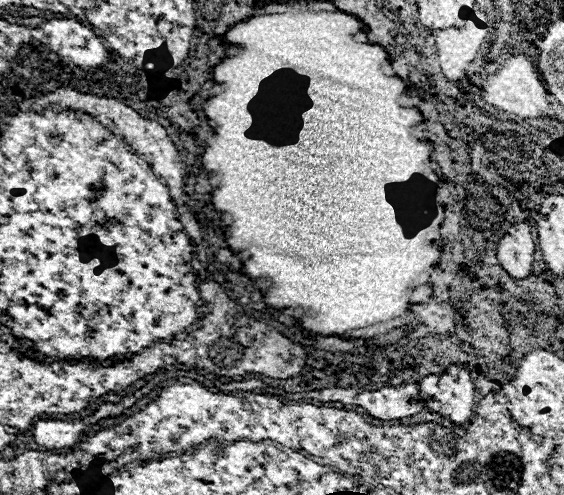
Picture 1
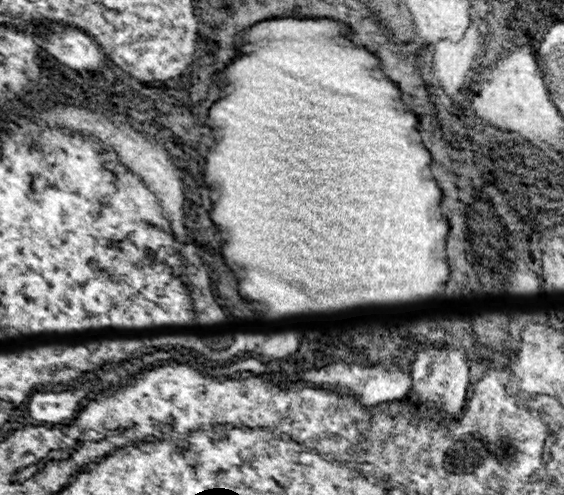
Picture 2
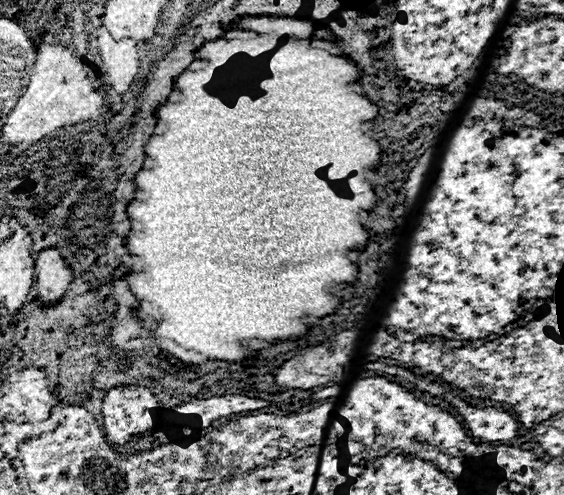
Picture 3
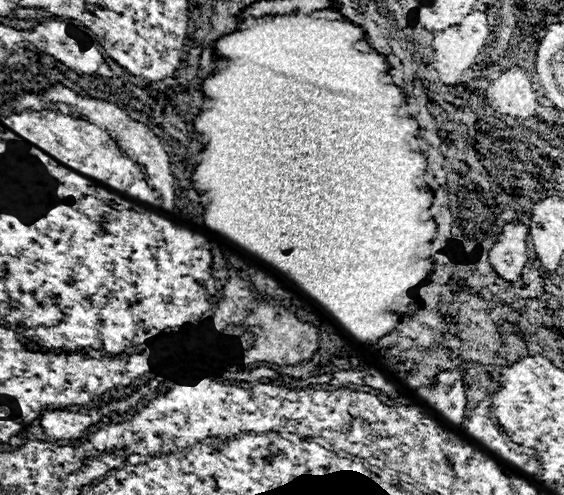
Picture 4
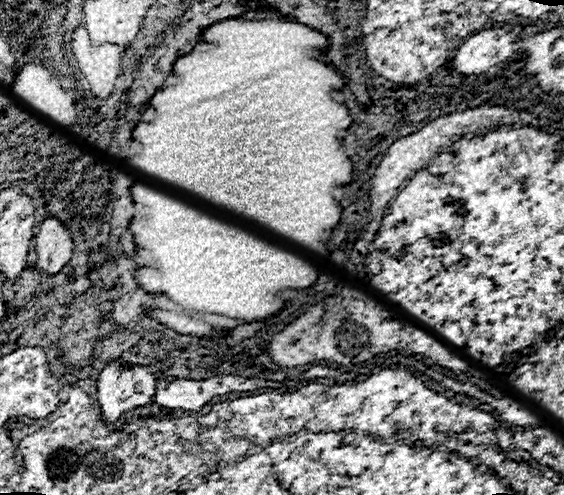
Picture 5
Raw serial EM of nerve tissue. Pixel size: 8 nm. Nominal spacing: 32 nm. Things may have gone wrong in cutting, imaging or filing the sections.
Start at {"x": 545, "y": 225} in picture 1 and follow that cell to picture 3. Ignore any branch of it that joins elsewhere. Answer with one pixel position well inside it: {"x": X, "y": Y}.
{"x": 6, "y": 254}

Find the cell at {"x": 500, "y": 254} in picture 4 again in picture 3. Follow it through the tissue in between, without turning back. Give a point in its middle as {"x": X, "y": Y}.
{"x": 53, "y": 277}

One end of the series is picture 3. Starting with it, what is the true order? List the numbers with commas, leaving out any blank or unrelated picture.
3, 2, 5, 1, 4

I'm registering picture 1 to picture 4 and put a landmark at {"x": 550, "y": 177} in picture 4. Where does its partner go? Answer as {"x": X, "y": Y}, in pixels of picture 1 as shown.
{"x": 555, "y": 170}

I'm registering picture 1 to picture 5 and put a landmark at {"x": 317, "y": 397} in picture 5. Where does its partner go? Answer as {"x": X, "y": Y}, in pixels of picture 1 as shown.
{"x": 253, "y": 408}

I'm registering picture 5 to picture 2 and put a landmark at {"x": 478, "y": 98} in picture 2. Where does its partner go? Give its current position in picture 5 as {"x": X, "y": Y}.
{"x": 76, "y": 106}

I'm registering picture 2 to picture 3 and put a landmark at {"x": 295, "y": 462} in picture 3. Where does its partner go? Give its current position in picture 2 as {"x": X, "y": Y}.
{"x": 275, "y": 447}

